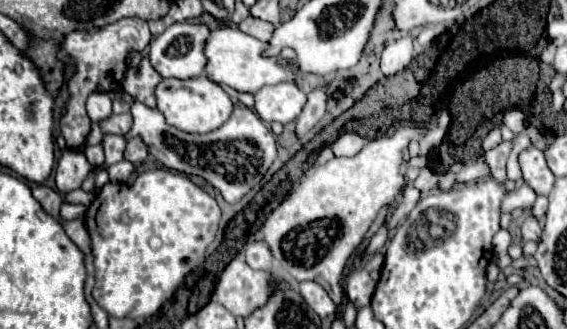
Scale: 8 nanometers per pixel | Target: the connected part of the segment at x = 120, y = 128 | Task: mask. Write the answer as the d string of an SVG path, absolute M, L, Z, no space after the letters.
M129 113L111 115L107 121L101 123L103 133L115 133L115 135L127 135L133 127L133 117Z

